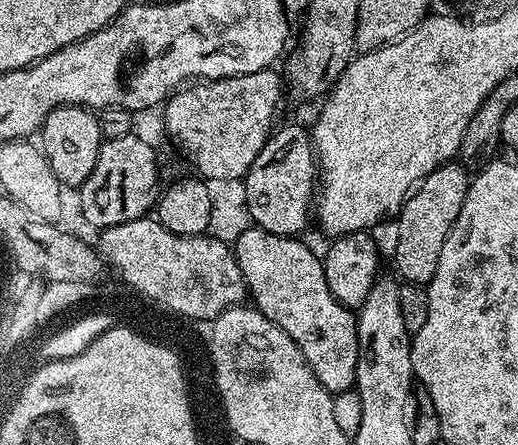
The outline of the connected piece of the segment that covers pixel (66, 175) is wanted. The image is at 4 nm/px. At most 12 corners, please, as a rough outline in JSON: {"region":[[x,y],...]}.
{"region":[[53,108],[39,147],[66,189],[87,182],[103,143],[96,111]]}

